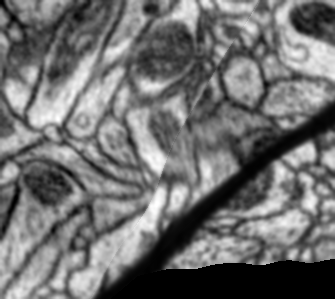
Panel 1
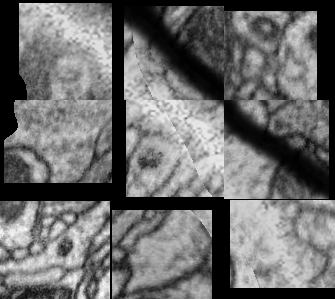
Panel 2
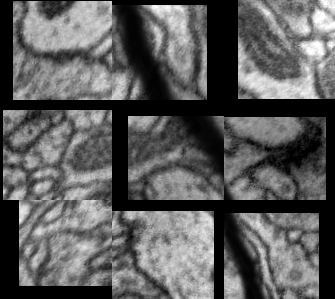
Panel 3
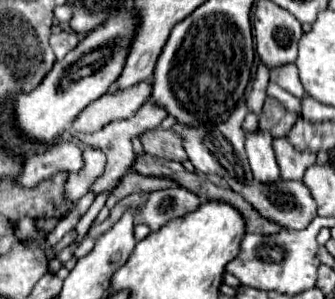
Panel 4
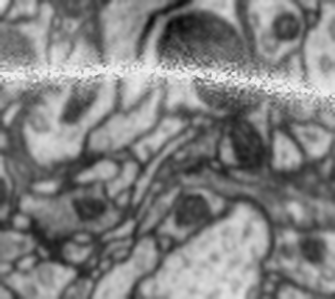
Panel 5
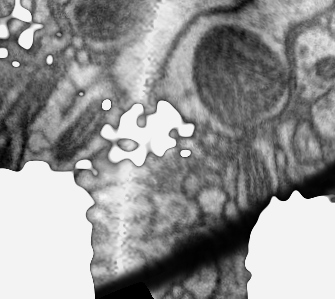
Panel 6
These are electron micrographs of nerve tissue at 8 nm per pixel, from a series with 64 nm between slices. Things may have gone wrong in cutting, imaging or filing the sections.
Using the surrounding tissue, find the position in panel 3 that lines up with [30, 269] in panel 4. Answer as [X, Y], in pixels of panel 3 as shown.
[278, 272]

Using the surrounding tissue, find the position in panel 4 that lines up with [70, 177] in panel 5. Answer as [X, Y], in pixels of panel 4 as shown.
[39, 168]

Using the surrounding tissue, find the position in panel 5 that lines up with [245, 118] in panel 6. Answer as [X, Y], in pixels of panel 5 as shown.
[238, 98]

